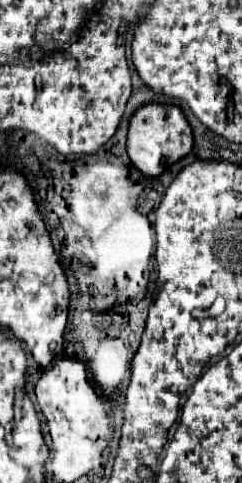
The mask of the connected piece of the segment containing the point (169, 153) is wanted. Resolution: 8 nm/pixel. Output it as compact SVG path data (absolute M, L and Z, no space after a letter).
M148 102L140 106L130 118L128 142L126 142L128 156L132 164L146 176L160 176L164 172L164 158L166 158L166 164L172 164L180 160L182 156L186 156L192 150L193 145L192 130L180 106Z

